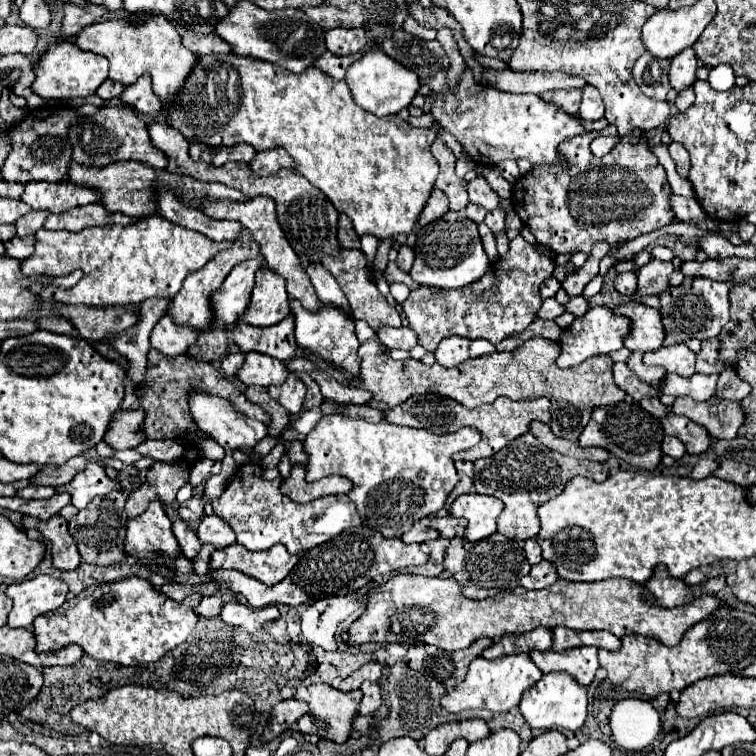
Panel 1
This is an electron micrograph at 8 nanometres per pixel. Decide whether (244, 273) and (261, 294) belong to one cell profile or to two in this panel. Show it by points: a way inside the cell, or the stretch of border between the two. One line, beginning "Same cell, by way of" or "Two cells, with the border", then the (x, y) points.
Two cells, with the border (237, 322), (237, 318), (242, 313), (244, 313), (246, 307), (248, 307), (249, 298), (251, 297), (253, 286), (255, 285)

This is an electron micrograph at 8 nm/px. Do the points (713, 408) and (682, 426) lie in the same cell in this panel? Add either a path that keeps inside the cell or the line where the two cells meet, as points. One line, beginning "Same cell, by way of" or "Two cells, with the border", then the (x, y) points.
Two cells, with the border (671, 412), (679, 416), (688, 417), (694, 423), (705, 427), (715, 442)

